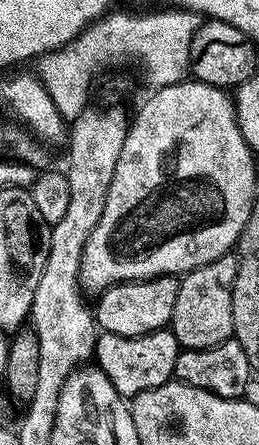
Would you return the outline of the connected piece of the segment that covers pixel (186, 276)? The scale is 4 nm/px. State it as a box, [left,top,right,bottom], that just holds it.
[169,254,236,349]

